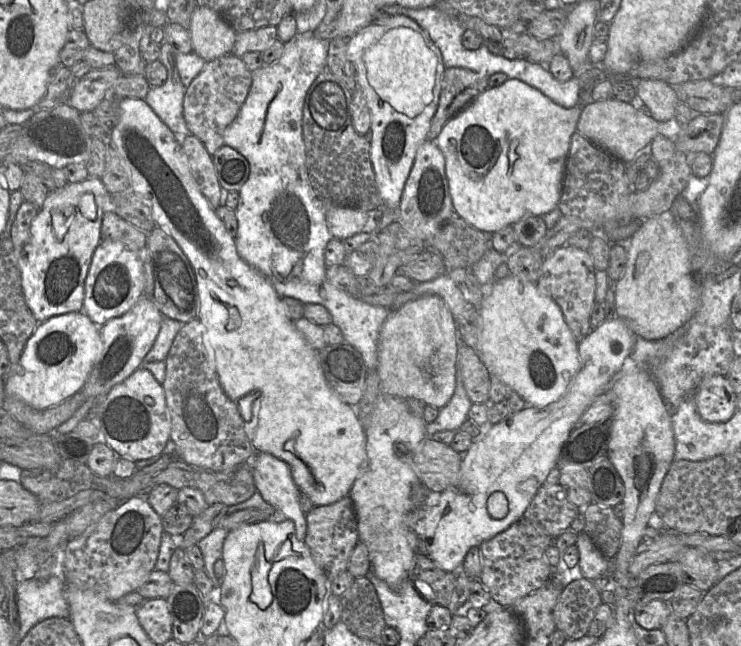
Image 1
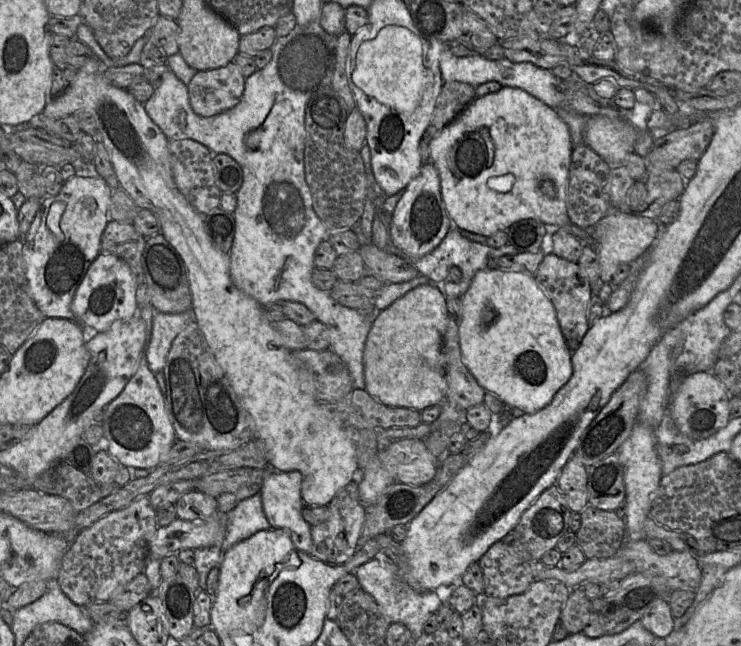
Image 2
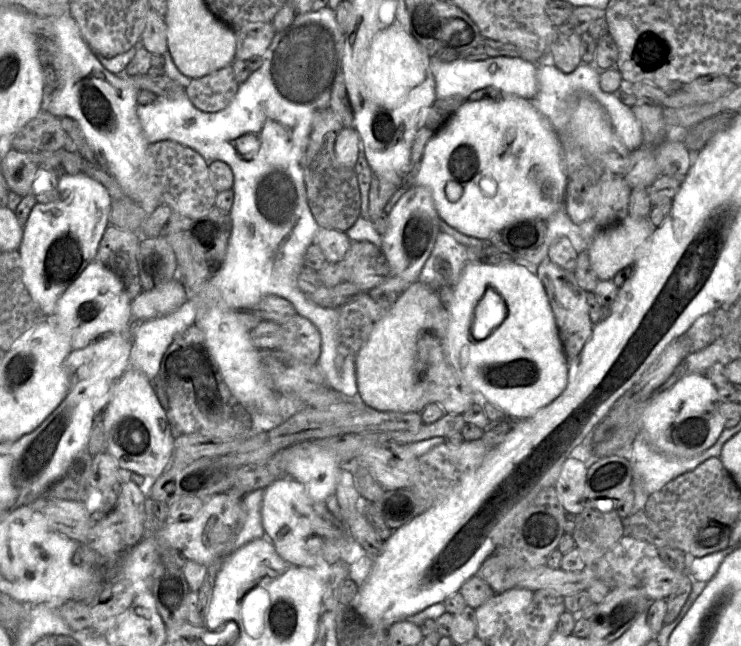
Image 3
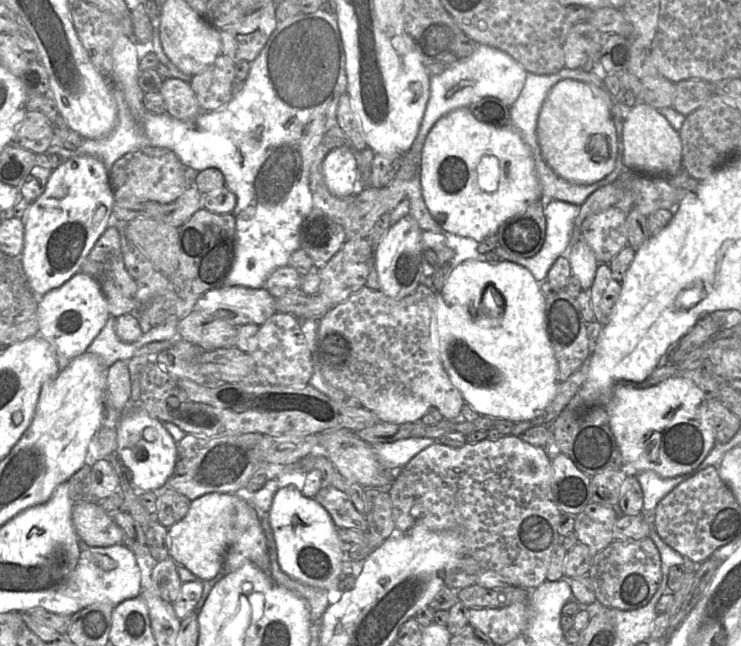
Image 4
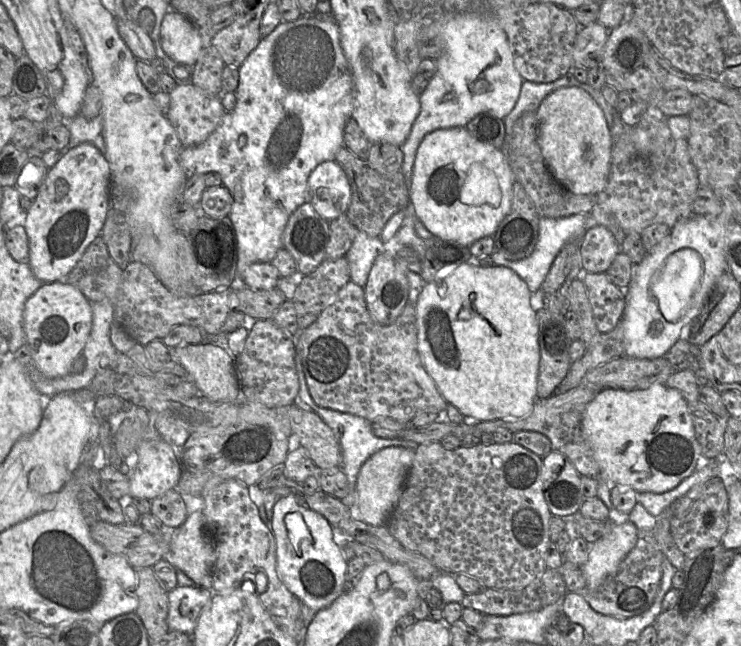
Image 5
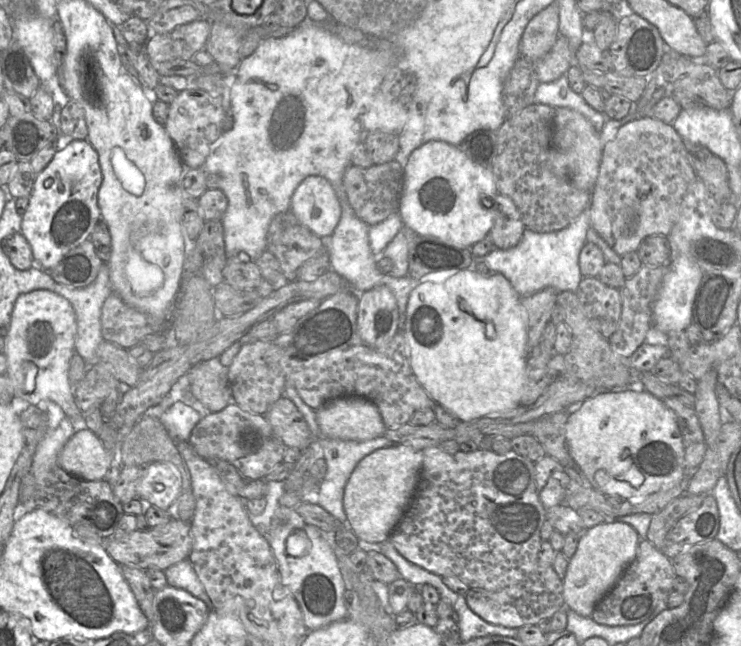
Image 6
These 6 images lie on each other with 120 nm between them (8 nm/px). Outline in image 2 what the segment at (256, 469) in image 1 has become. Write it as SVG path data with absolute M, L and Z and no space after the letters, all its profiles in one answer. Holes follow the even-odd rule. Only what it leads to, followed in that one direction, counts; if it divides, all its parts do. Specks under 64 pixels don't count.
M269 471L260 490L262 509L271 528L287 532L299 550L310 553L312 547L311 525L302 515L306 504L301 496L302 475L299 471L276 472Z

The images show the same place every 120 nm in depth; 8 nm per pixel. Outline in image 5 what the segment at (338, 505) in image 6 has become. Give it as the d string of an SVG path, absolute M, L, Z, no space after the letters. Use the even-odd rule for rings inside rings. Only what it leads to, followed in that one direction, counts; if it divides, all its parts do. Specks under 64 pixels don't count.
M296 352L296 372L299 380L298 398L305 402L331 428L340 445L342 452L342 463L341 466L339 467L347 476L349 485L348 494L341 500L345 505L351 507L356 499L356 483L358 473L364 462L369 457L371 457L374 453L386 447L400 446L416 450L419 444L401 438L387 439L377 437L372 431L371 421L368 421L360 416L348 412L341 412L338 410L325 408L317 405L308 390L306 378L303 371L303 366L301 363L301 357L297 352Z

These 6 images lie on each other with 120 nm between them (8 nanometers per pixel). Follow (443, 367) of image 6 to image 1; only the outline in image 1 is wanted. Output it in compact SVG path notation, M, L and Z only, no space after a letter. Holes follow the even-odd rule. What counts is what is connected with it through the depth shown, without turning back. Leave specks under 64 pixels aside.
M509 275L483 285L484 297L478 310L481 318L479 356L490 375L497 376L517 392L527 406L543 408L562 397L580 368L579 343L570 331L558 305L543 294L536 283Z

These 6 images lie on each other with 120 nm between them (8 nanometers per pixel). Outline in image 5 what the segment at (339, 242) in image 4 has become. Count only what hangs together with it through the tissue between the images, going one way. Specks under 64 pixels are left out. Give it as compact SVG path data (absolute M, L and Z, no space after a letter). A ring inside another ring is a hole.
M309 202L290 215L282 234L282 246L294 258L298 275L306 276L325 260L329 224Z

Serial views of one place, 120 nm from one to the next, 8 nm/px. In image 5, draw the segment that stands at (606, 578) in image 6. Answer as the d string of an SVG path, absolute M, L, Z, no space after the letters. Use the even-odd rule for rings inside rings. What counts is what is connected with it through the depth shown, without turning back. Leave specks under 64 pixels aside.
M630 521L614 524L606 535L591 545L587 561L580 567L586 591L596 589L613 574L635 546L639 530Z

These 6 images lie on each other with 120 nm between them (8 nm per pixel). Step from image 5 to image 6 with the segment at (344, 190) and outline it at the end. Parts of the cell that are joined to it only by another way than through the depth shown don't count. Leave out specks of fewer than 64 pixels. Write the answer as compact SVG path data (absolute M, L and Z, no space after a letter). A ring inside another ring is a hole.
M308 176L306 177L296 188L294 191L291 203L290 203L290 210L295 215L295 217L299 220L299 222L304 225L306 228L308 228L311 232L319 236L323 239L324 244L324 238L330 238L330 236L333 234L336 226L338 225L341 217L341 206L340 202L338 200L338 197L330 184L330 182L321 176Z

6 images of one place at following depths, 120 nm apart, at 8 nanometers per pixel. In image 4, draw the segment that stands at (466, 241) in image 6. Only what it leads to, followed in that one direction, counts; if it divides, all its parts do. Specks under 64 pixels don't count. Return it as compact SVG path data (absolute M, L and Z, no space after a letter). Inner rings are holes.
M469 107L442 116L428 133L420 155L420 185L431 216L447 232L481 242L509 218L522 213L542 195L531 152L512 125L494 127L478 121Z

